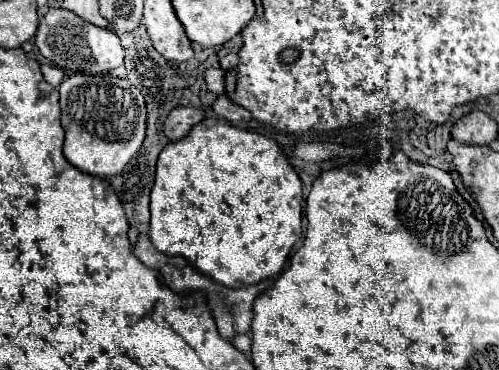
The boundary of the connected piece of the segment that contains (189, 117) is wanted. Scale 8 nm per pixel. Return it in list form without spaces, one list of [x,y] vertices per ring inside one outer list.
[[[176,107],[170,111],[164,123],[164,135],[170,141],[182,139],[196,123],[204,119],[204,111],[198,107]]]

